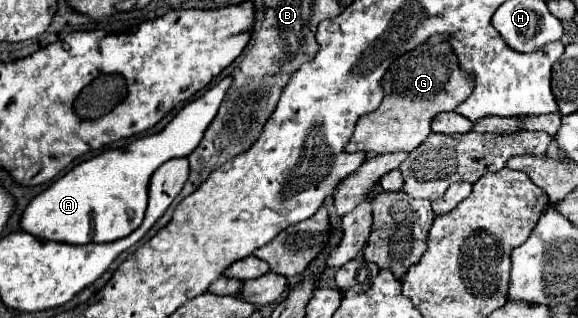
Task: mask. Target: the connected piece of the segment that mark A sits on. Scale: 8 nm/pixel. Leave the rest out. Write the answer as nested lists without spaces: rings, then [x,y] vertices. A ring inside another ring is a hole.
[[[232,75],[186,103],[160,133],[140,137],[122,149],[108,149],[70,169],[64,177],[32,199],[22,213],[22,229],[34,237],[70,245],[116,241],[136,231],[148,207],[150,177],[166,161],[188,157],[196,149],[206,127],[216,117],[220,101],[230,85]]]

